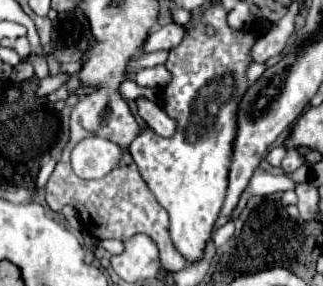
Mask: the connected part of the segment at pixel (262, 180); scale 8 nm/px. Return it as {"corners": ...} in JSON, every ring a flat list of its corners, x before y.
{"corners":[[257,169,255,175,251,177,249,181,249,187,247,191,243,193,237,209,233,211,233,219,243,211,243,207,247,205,249,197,253,195,271,195,271,193,283,193,283,191,289,191,289,189,295,189,295,181,285,177,285,175,273,175,269,171,263,171,263,169]]}

